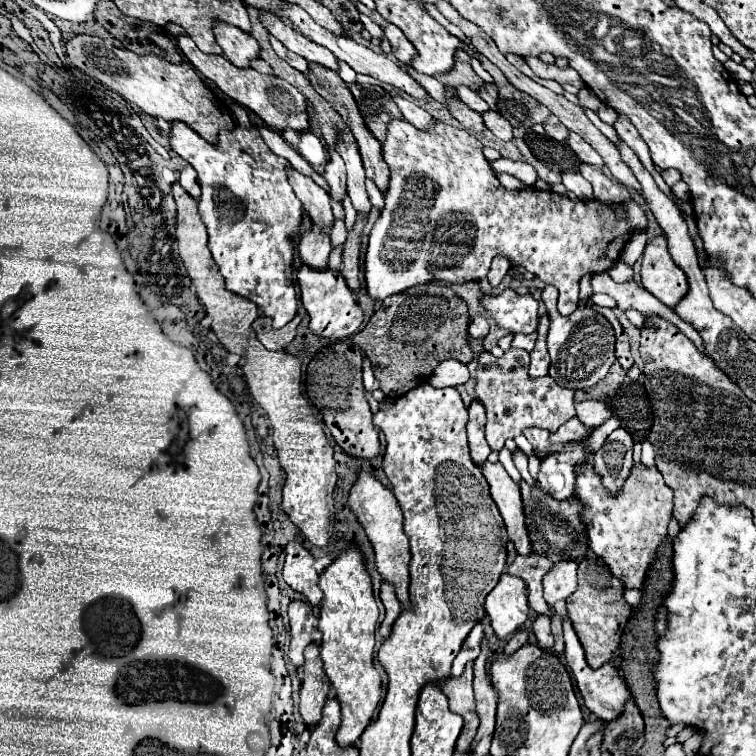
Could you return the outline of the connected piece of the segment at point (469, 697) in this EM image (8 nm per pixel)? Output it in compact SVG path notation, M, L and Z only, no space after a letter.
M468 663L460 677L448 679L446 685L442 687L442 693L450 701L450 711L462 715L464 719L464 727L456 741L458 753L468 753L468 745L472 743L472 737L476 735L476 725L480 721L476 717L476 705L474 705L474 693L472 693L472 667L474 663Z

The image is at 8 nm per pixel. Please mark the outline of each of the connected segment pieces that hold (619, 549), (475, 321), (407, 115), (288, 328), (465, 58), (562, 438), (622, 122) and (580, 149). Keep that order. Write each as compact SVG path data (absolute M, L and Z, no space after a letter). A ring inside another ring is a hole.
M642 463L636 465L632 477L624 483L624 489L612 497L602 487L600 477L592 473L592 465L584 465L576 481L576 499L588 505L584 521L588 521L590 549L604 559L624 587L640 589L658 545L666 539L666 527L672 515L672 491L664 485L658 469L648 469Z
M478 313L476 317L470 319L468 333L470 333L470 337L474 337L474 339L484 339L484 337L486 337L486 333L488 333L488 321L486 321L486 317L484 317L482 313Z
M394 97L394 103L398 105L398 109L402 111L404 121L412 123L416 129L426 129L432 121L436 121L426 109L422 109L418 103L402 99L402 97Z
M296 315L288 325L284 325L282 329L274 329L272 327L272 319L270 317L258 317L252 325L252 329L256 331L256 337L260 339L260 343L270 349L270 351L282 351L286 349L286 345L294 339L296 335L296 327L300 323L300 317Z
M456 49L456 53L454 53L454 67L450 71L438 73L434 77L442 85L450 85L450 87L466 85L472 91L478 91L484 85L484 81L472 71L472 67L470 67L470 55L464 49Z
M572 417L570 421L566 421L556 433L550 435L550 443L556 445L556 443L568 443L568 441L580 441L584 439L592 429L588 429L586 425L582 425L576 417Z
M618 113L618 121L614 123L614 129L618 133L618 137L638 155L638 159L646 165L646 169L652 173L652 177L660 175L650 159L650 151L648 151L648 145L644 143L644 139L640 137L640 133L636 131L636 127L630 123L630 119L624 115L624 113Z
M570 131L570 135L568 135L568 139L566 139L566 143L570 145L570 149L584 161L584 163L588 163L588 165L594 165L594 167L604 167L604 163L602 163L602 157L580 137L580 135L576 135L576 133L572 133Z

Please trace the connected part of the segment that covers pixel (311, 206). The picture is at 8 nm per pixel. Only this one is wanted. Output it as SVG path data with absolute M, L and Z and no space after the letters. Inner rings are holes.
M288 165L288 181L290 181L296 197L302 201L304 209L312 217L314 225L318 225L318 227L314 227L314 231L326 233L334 221L332 209L330 209L330 195L322 187L318 187L310 177L298 173L290 165Z

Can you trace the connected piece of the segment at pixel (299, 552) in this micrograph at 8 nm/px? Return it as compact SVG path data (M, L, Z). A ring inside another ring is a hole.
M292 541L286 547L286 561L282 577L290 589L302 593L310 605L320 605L322 593L318 587L318 573L312 567L314 557L302 547L302 543Z

